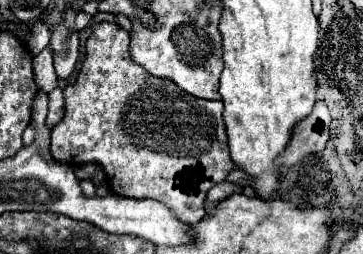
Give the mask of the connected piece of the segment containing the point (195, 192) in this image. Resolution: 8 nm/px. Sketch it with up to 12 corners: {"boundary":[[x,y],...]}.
{"boundary":[[92,30],[50,152],[182,222],[234,170],[222,102]]}

